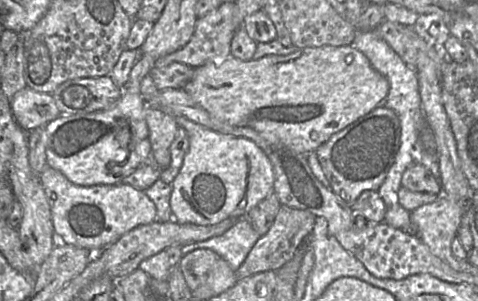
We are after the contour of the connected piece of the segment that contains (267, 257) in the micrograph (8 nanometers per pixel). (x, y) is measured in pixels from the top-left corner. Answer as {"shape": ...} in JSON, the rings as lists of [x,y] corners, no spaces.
{"shape":[[[281,205],[269,230],[259,237],[242,265],[235,272],[237,280],[263,271],[276,271],[290,261],[312,232],[316,216],[309,211]]]}

